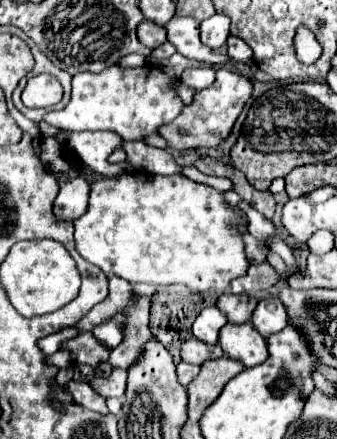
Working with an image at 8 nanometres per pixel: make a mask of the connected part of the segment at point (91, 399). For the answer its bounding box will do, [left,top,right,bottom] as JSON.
[64,380,108,414]

